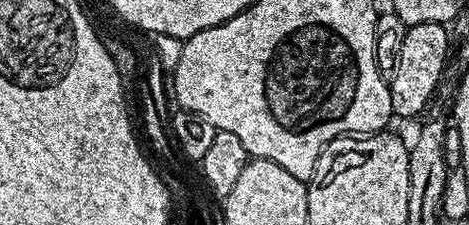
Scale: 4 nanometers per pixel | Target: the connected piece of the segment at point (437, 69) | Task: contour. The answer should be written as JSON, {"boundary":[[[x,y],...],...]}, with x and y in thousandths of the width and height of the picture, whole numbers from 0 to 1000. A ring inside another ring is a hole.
{"boundary":[[[889,107],[870,116],[864,178],[855,191],[855,249],[846,262],[846,320],[829,351],[834,387],[834,498],[844,529],[885,524],[919,453],[936,360],[945,347],[945,307],[953,293],[953,116],[940,107]]]}

